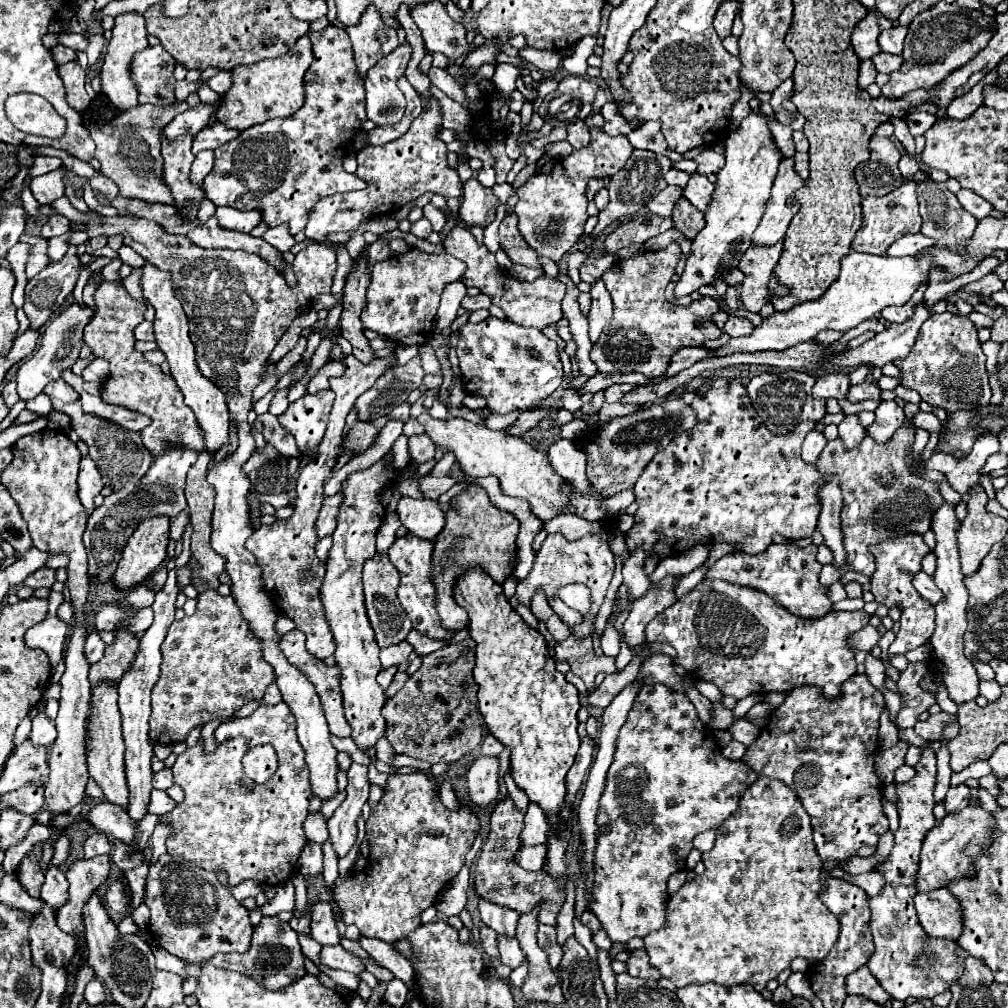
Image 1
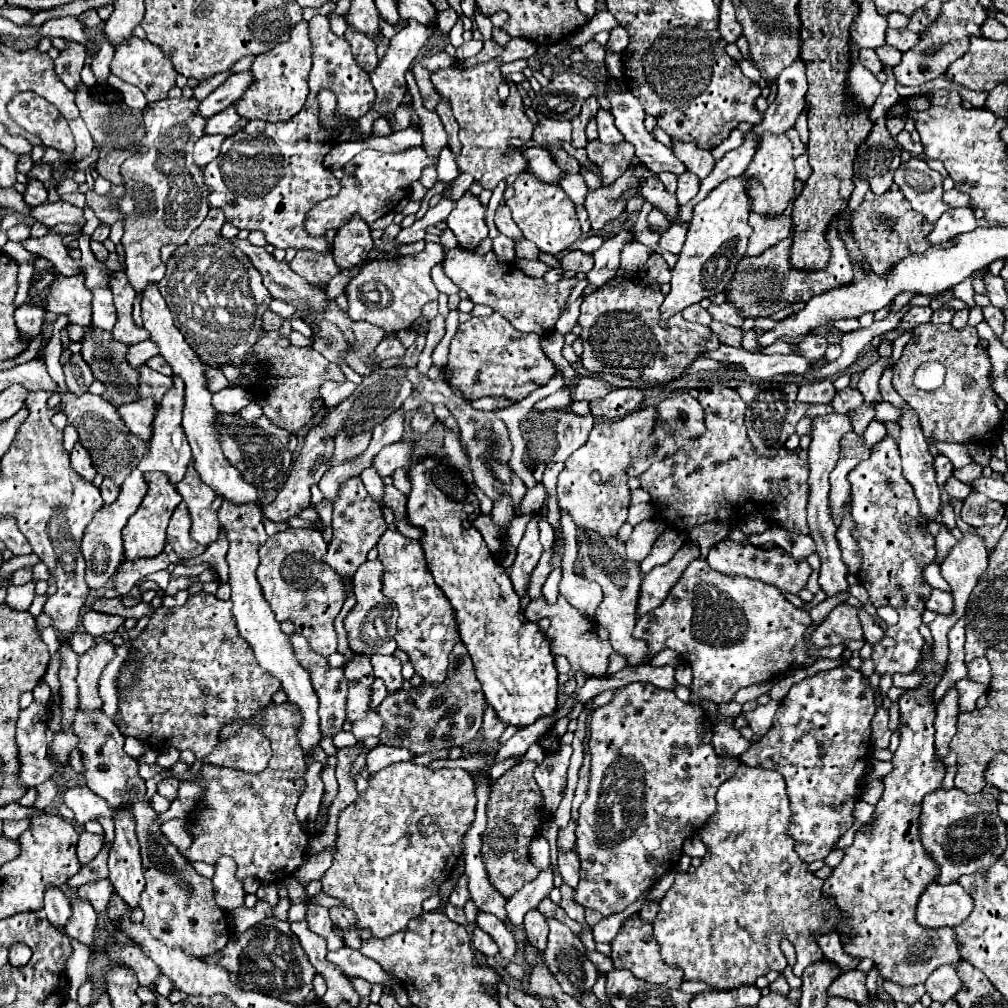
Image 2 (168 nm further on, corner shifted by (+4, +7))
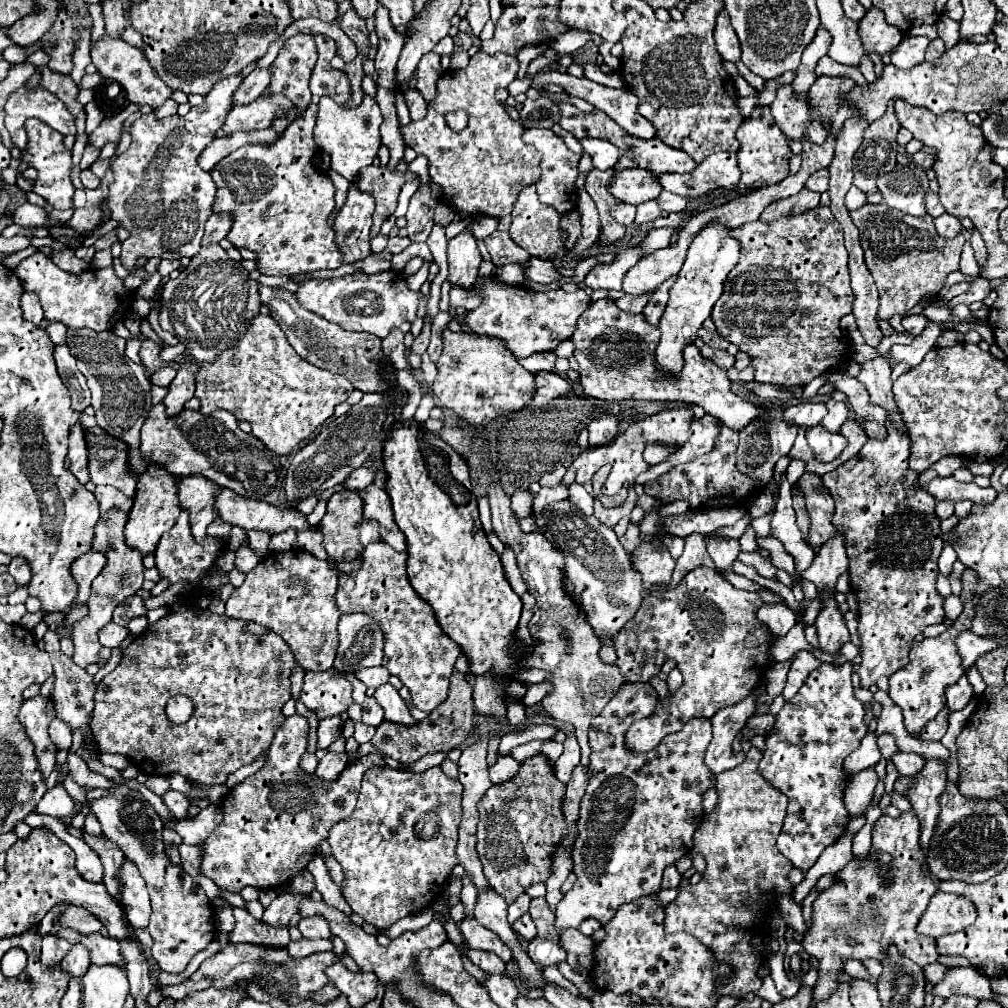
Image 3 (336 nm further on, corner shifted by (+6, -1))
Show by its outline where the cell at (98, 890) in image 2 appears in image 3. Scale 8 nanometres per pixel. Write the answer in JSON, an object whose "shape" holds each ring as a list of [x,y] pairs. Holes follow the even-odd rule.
{"shape":[[[68,906],[60,916],[58,916],[58,924],[62,928],[74,928],[82,934],[92,934],[92,932],[100,932],[102,922],[98,922],[88,910],[84,908],[76,908],[76,906]]]}

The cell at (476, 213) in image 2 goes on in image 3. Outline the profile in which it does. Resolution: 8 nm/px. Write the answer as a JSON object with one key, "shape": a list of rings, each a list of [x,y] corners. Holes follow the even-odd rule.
{"shape":[[[462,232],[448,242],[448,282],[452,286],[470,290],[478,280],[480,262],[482,256],[470,232]]]}

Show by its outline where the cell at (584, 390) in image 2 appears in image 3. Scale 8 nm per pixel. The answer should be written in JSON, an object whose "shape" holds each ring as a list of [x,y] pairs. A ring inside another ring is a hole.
{"shape":[[[534,372],[536,376],[536,398],[534,398],[534,410],[544,408],[550,400],[560,398],[572,390],[570,382],[556,372]]]}

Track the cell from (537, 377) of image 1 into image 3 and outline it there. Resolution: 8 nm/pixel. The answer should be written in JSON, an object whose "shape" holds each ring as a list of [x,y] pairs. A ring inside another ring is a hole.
{"shape":[[[444,330],[442,346],[444,350],[436,364],[438,376],[432,384],[432,394],[442,408],[454,410],[470,426],[486,426],[494,418],[532,402],[536,392],[534,374],[518,364],[502,340]]]}

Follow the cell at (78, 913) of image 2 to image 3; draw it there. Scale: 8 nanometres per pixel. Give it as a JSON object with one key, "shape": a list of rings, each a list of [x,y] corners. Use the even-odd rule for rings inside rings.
{"shape":[[[82,944],[72,946],[70,954],[68,954],[68,956],[62,960],[62,964],[60,964],[62,972],[66,972],[70,978],[82,978],[88,966],[90,966],[90,958],[88,958],[86,948],[84,948]]]}

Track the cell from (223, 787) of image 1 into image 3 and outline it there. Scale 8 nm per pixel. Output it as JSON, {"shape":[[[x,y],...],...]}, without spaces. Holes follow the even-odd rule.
{"shape":[[[298,714],[286,718],[274,734],[274,740],[268,749],[268,762],[264,764],[264,768],[258,770],[254,776],[246,778],[244,782],[240,782],[238,786],[234,786],[232,792],[222,802],[224,820],[206,838],[204,842],[206,856],[202,860],[202,874],[212,878],[220,888],[226,888],[230,892],[240,892],[244,886],[252,886],[258,890],[274,890],[286,884],[298,872],[306,870],[310,860],[316,856],[318,844],[328,838],[328,830],[336,822],[344,820],[354,812],[364,772],[374,766],[386,766],[386,762],[378,754],[360,756],[354,758],[354,762],[346,766],[336,780],[326,782],[320,780],[316,774],[306,774],[304,770],[300,770],[298,762],[306,752],[306,744],[308,744],[308,722]]]}

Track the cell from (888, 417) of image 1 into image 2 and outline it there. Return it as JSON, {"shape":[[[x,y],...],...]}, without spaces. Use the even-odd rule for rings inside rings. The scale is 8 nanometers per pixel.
{"shape":[[[872,420],[872,422],[866,426],[866,430],[862,432],[862,438],[866,440],[868,446],[874,446],[874,444],[878,444],[886,434],[888,434],[888,432],[886,432],[886,424],[884,424],[884,422],[878,422],[878,420]]]}

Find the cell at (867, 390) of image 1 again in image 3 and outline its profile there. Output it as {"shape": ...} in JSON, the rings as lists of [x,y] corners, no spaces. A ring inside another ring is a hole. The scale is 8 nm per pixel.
{"shape":[[[826,400],[826,408],[828,408],[828,416],[822,420],[822,426],[830,432],[838,432],[840,426],[848,420],[850,410],[844,402],[836,402],[836,400]]]}

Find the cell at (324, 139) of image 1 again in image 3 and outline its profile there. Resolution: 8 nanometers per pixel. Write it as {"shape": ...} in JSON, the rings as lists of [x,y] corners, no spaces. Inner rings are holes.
{"shape":[[[322,34],[314,36],[314,42],[318,46],[318,64],[312,70],[312,78],[310,78],[312,102],[306,108],[304,116],[296,118],[284,130],[282,138],[276,140],[274,144],[252,146],[250,156],[246,152],[244,152],[244,156],[232,154],[232,164],[226,166],[226,158],[224,158],[222,164],[218,164],[212,170],[212,180],[216,184],[214,212],[226,212],[226,214],[232,214],[232,218],[234,218],[234,226],[228,234],[228,240],[236,248],[252,250],[256,254],[256,268],[268,276],[296,276],[300,272],[314,272],[314,270],[322,270],[322,268],[334,270],[334,268],[342,266],[342,252],[338,252],[338,246],[334,242],[334,232],[328,224],[328,218],[336,208],[336,202],[334,202],[336,188],[334,188],[332,180],[312,164],[314,154],[318,152],[316,142],[312,138],[312,130],[316,126],[318,100],[322,96],[330,96],[336,104],[344,106],[346,100],[350,100],[352,90],[350,90],[348,76],[330,66],[330,60],[336,54],[336,42],[330,40],[328,36],[322,36]]]}

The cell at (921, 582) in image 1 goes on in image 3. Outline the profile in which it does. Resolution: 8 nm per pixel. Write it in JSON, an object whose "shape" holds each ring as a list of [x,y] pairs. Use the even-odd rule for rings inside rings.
{"shape":[[[962,632],[962,636],[958,636],[956,640],[958,640],[958,650],[962,656],[964,668],[972,666],[978,656],[982,656],[982,654],[986,654],[998,646],[998,642],[994,638],[974,636],[972,632]]]}

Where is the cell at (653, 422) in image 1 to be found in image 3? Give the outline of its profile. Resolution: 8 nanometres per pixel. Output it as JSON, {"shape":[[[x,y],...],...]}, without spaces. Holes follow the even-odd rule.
{"shape":[[[704,416],[702,422],[700,420],[694,420],[690,430],[692,430],[692,436],[690,440],[676,452],[670,456],[670,464],[672,466],[678,466],[682,462],[688,462],[692,458],[698,458],[702,454],[708,454],[714,444],[716,444],[716,438],[718,438],[718,428],[720,428],[720,422],[718,418],[714,416]]]}

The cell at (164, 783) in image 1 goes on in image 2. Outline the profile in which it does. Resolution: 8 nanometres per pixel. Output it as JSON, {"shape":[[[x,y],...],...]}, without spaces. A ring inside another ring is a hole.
{"shape":[[[162,778],[158,782],[158,794],[162,794],[164,798],[168,800],[174,800],[176,798],[176,792],[178,792],[178,780],[176,778]]]}

